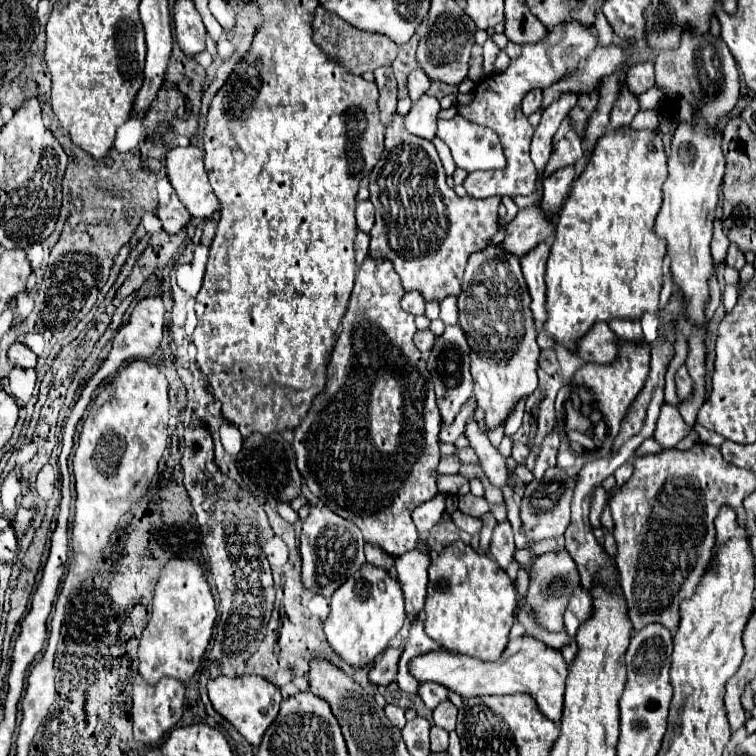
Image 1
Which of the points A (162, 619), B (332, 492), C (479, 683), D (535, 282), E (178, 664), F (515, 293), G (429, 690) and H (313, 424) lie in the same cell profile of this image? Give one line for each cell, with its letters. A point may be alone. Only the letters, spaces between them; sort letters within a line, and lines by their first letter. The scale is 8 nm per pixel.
A E
B H
C
D
F
G

